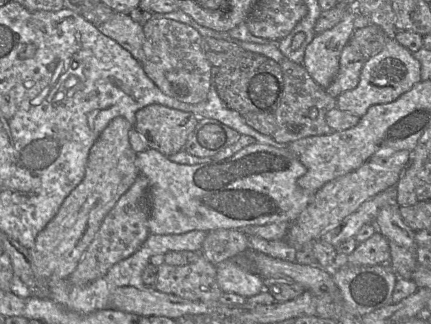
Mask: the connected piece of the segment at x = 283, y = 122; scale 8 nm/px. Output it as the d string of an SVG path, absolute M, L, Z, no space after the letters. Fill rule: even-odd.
M228 32L222 33L222 39L234 42L246 51L264 55L279 63L283 74L283 96L279 106L274 112L277 122L277 129L271 135L274 141L289 144L302 138L328 135L334 132L326 123L325 116L328 111L336 107L336 98L329 95L325 89L319 86L302 64L294 63L285 58L276 43L259 44L233 40L229 37Z

